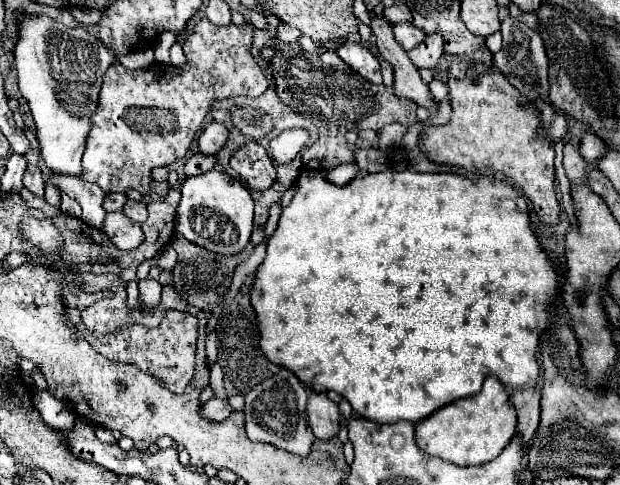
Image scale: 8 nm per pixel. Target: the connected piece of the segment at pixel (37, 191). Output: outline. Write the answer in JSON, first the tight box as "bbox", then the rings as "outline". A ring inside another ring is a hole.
{"bbox":[24,159,44,195],"outline":[[[36,159],[28,161],[26,173],[24,173],[24,187],[34,195],[44,195],[44,179],[42,179],[42,171],[40,171]]]}

